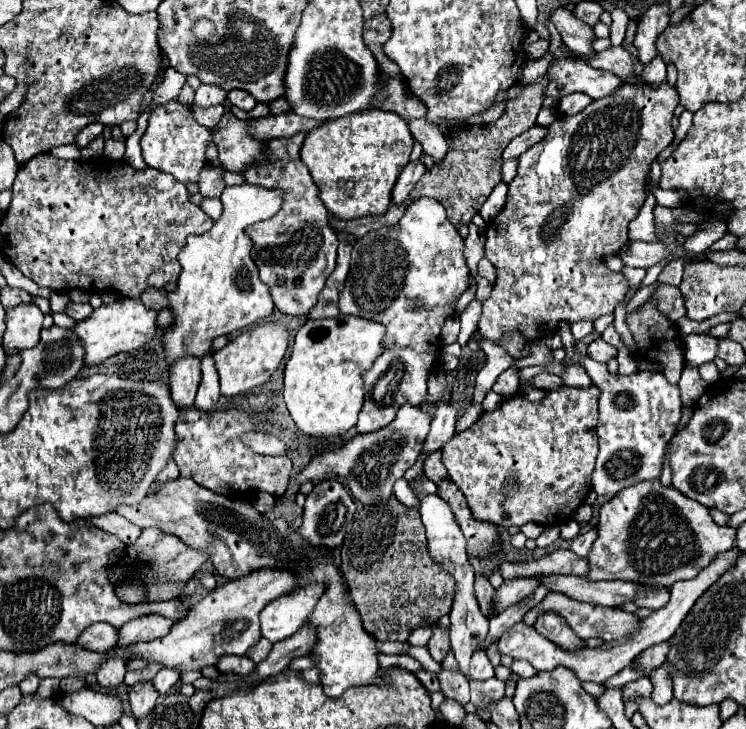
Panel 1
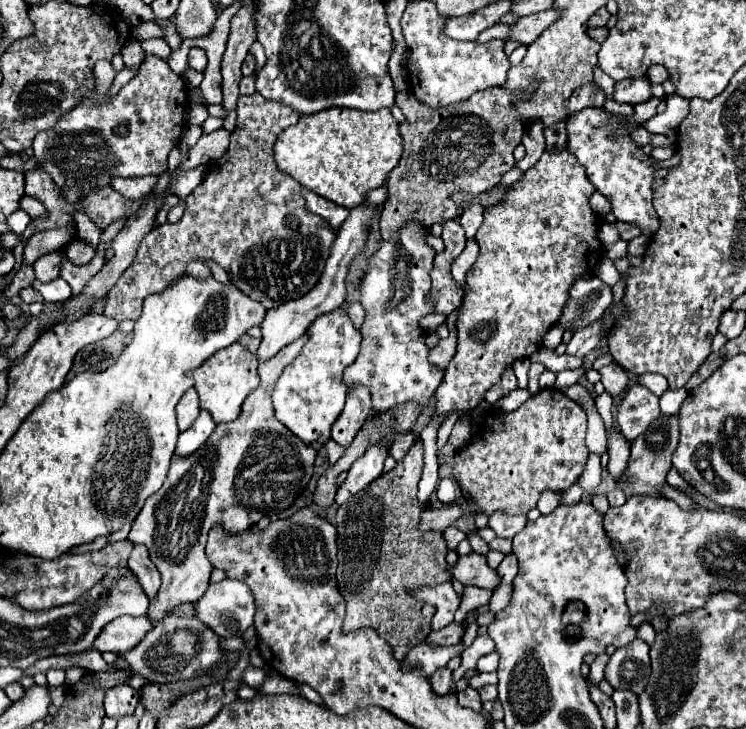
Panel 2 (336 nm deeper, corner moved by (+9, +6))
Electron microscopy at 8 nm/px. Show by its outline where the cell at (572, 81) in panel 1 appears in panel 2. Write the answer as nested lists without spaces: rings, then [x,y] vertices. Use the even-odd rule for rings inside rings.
[[[647,76],[625,78],[615,84],[613,98],[619,102],[627,102],[631,106],[635,106],[639,102],[647,102],[647,98],[651,98],[651,82],[647,80]]]

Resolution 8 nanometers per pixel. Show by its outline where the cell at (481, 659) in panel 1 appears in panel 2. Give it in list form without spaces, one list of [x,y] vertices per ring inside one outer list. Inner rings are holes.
[[[467,688],[467,690],[457,692],[457,700],[459,700],[459,706],[471,708],[473,712],[481,712],[481,698],[475,688]]]

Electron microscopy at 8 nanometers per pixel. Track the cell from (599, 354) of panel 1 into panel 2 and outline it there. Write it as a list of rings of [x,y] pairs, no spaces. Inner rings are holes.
[[[615,362],[601,368],[599,372],[601,372],[601,382],[603,382],[605,390],[613,396],[613,402],[619,402],[619,396],[627,390],[627,382],[629,382],[627,372]]]

